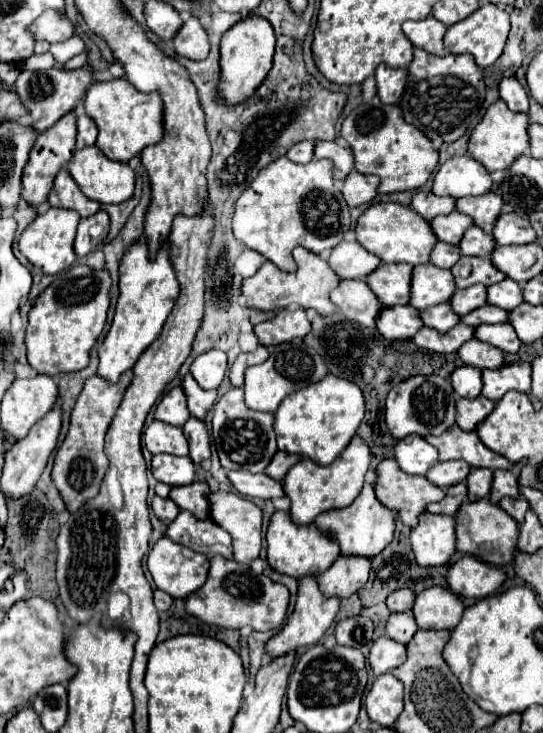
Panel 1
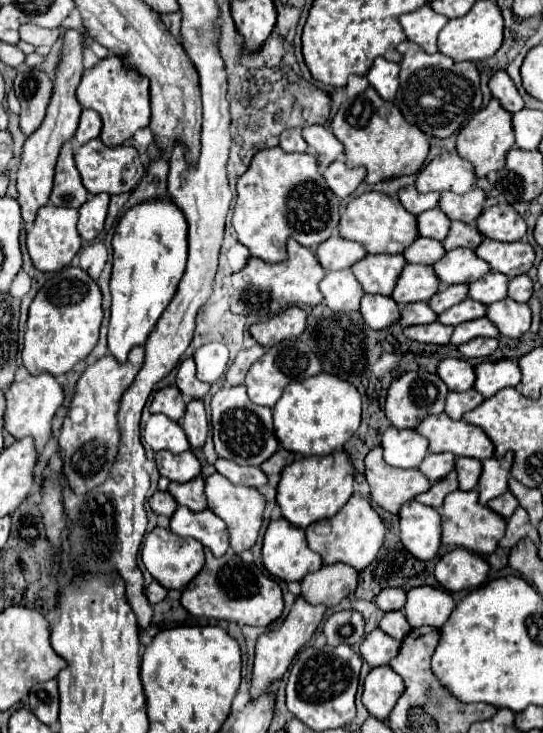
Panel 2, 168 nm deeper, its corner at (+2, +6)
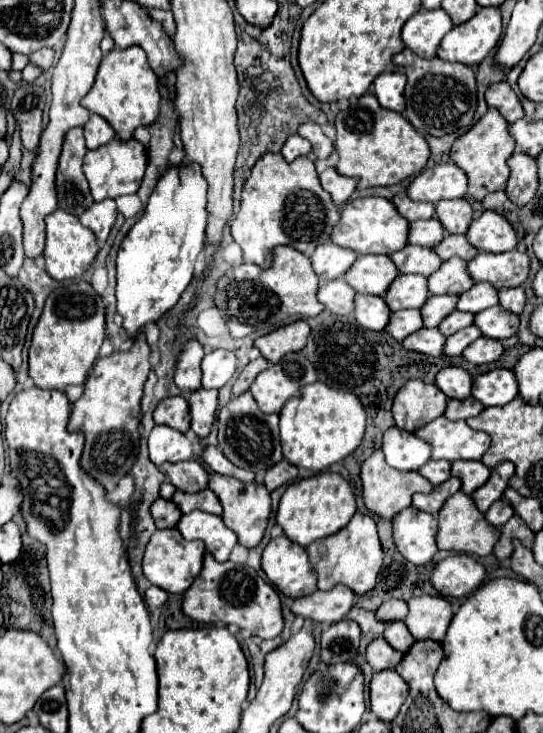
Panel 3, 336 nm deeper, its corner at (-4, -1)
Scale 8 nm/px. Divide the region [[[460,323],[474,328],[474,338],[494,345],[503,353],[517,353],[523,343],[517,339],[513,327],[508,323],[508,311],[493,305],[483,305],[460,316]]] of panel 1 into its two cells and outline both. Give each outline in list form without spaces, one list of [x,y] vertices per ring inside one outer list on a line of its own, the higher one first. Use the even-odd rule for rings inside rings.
[[[487,304],[460,316],[459,322],[473,328],[482,324],[504,323],[508,322],[508,311]]]
[[[508,322],[496,324],[482,324],[474,328],[474,338],[484,343],[494,345],[503,353],[517,353],[523,343],[517,339],[513,327]]]

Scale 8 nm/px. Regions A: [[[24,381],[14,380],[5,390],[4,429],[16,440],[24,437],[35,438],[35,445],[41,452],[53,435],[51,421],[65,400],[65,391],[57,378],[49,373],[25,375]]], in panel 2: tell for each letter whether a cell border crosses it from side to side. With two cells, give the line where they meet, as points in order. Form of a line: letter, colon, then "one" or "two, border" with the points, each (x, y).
A: one

